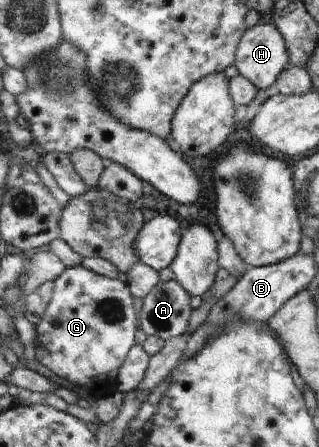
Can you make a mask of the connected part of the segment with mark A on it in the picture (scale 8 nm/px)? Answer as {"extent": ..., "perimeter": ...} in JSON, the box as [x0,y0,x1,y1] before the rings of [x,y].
{"extent":[139,279,191,340],"perimeter":[[[174,279],[157,282],[141,301],[139,328],[145,335],[162,340],[183,334],[191,310],[189,299]]]}

